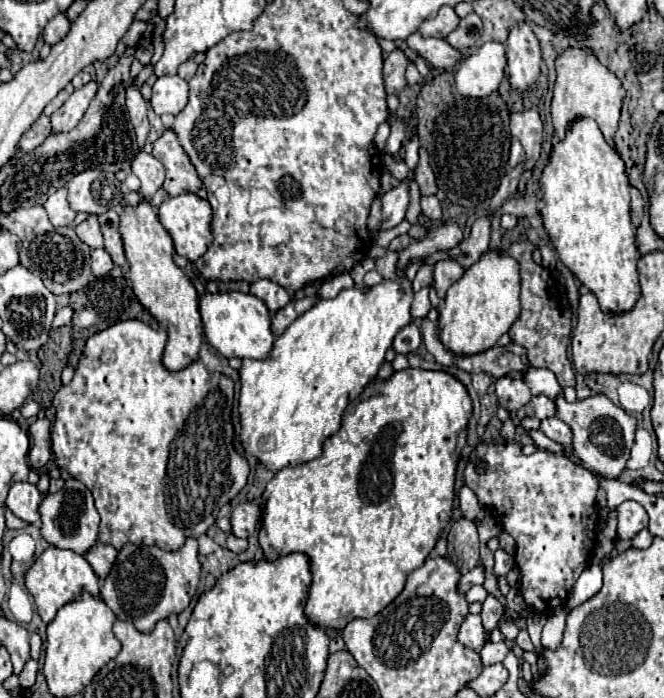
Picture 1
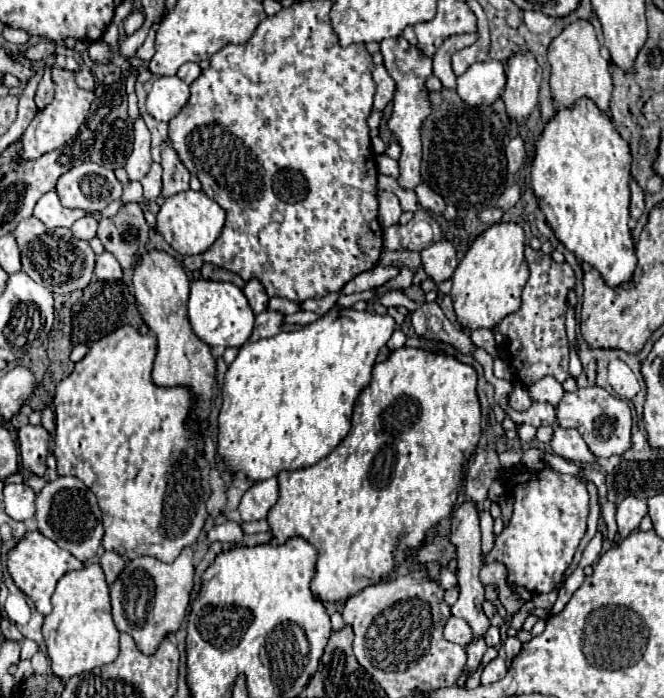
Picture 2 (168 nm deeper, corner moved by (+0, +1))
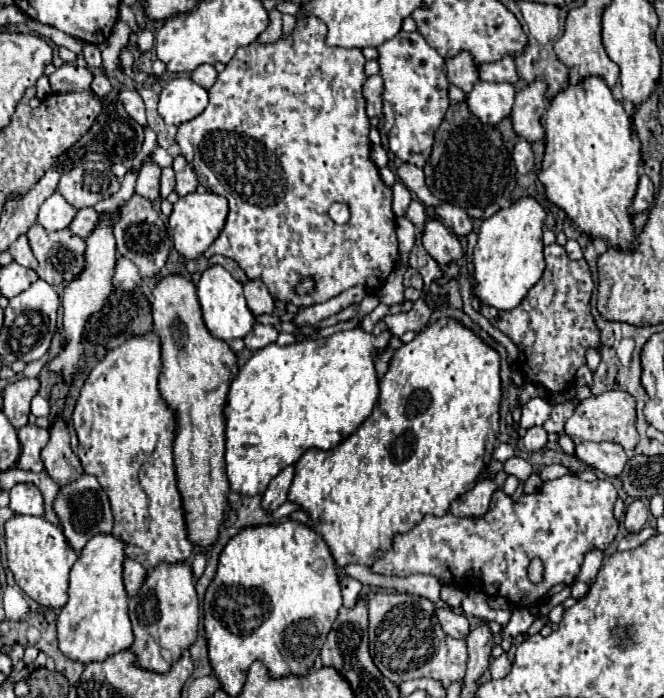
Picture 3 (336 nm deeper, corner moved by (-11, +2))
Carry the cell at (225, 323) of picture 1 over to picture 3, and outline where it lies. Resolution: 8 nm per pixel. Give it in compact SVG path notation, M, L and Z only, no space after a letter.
M210 266L202 274L196 290L198 290L200 306L202 306L204 324L212 336L224 342L230 342L236 338L244 338L248 332L252 332L252 328L256 326L256 316L248 310L242 284L236 278L232 278L230 272L226 272L222 266Z

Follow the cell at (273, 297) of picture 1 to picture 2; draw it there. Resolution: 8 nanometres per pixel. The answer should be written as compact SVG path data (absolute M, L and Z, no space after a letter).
M257 279L247 281L247 285L243 287L243 295L247 297L247 301L249 301L249 305L251 305L251 309L253 309L255 315L259 315L259 313L263 313L267 309L269 297L267 297L265 289L261 287L261 283Z

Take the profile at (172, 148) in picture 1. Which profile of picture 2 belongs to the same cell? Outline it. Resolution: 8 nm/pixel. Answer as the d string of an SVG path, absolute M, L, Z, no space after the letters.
M171 145L161 153L161 167L163 167L163 191L161 191L163 197L171 197L189 189L189 171L179 161Z

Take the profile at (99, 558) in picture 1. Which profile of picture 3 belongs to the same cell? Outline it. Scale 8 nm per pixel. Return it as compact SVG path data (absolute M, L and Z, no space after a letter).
M132 558L124 560L124 586L128 596L134 596L140 590L140 586L144 584L144 576L146 576L146 570L140 562Z

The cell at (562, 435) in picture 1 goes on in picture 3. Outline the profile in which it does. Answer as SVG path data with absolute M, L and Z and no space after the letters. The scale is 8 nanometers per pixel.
M582 442L576 446L576 458L582 460L584 464L592 466L594 470L600 470L608 476L618 476L622 474L622 468L628 460L626 452L622 450L622 446L614 444L614 442Z

